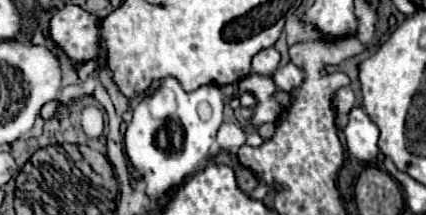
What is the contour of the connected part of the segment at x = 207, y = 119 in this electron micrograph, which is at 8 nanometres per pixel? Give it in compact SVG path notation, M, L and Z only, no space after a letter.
M164 78L158 90L134 108L134 118L124 134L124 150L132 166L142 174L150 198L162 198L172 186L204 166L222 124L222 110L224 94L218 86L202 86L194 92L184 92L176 78Z

